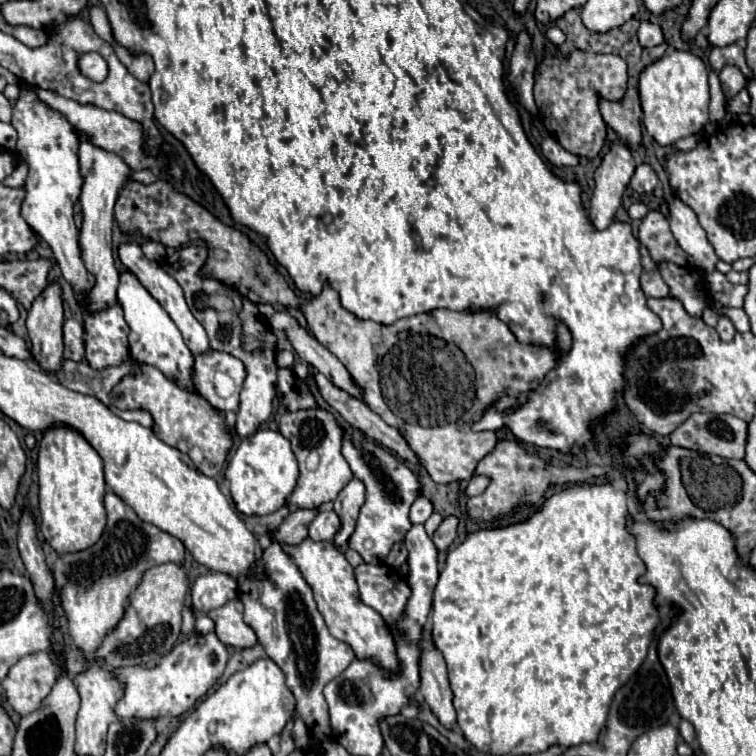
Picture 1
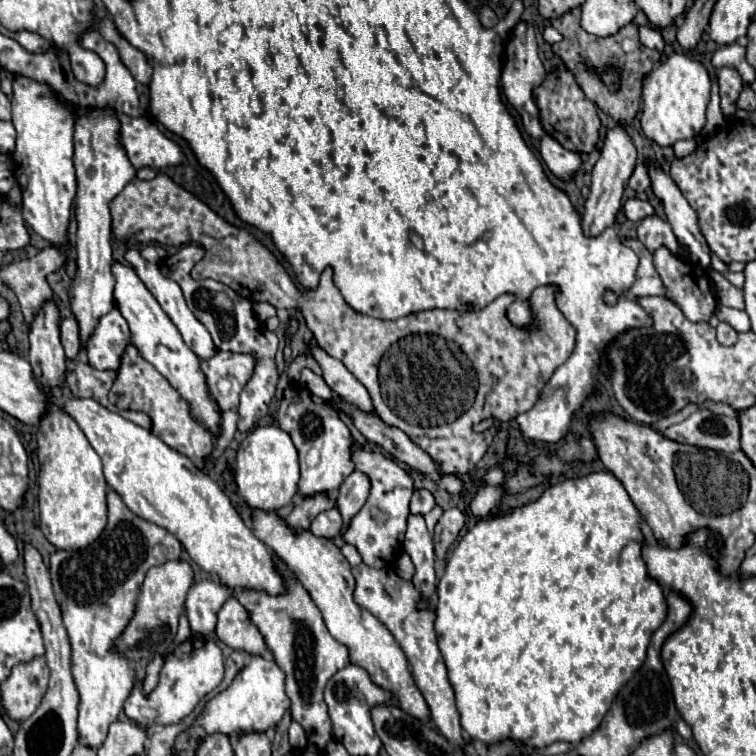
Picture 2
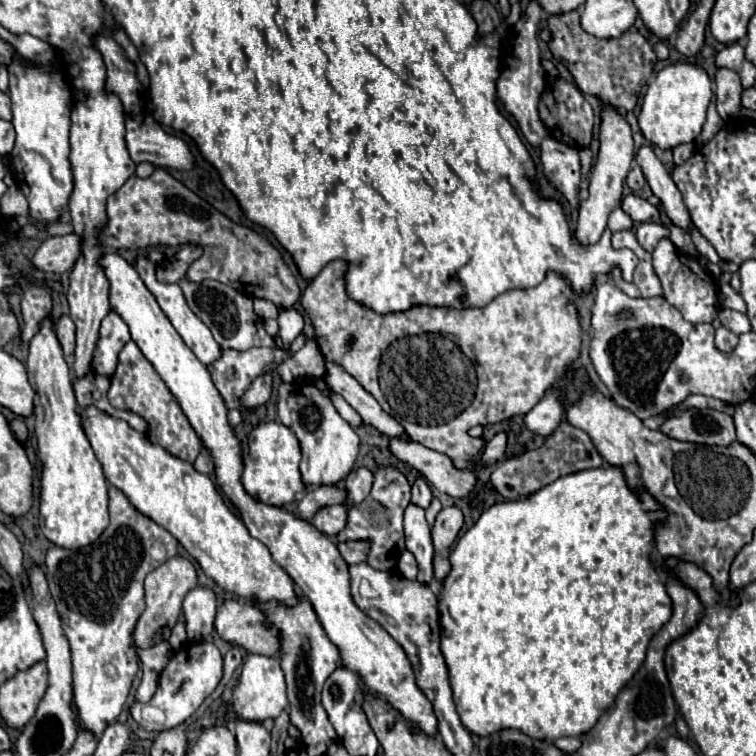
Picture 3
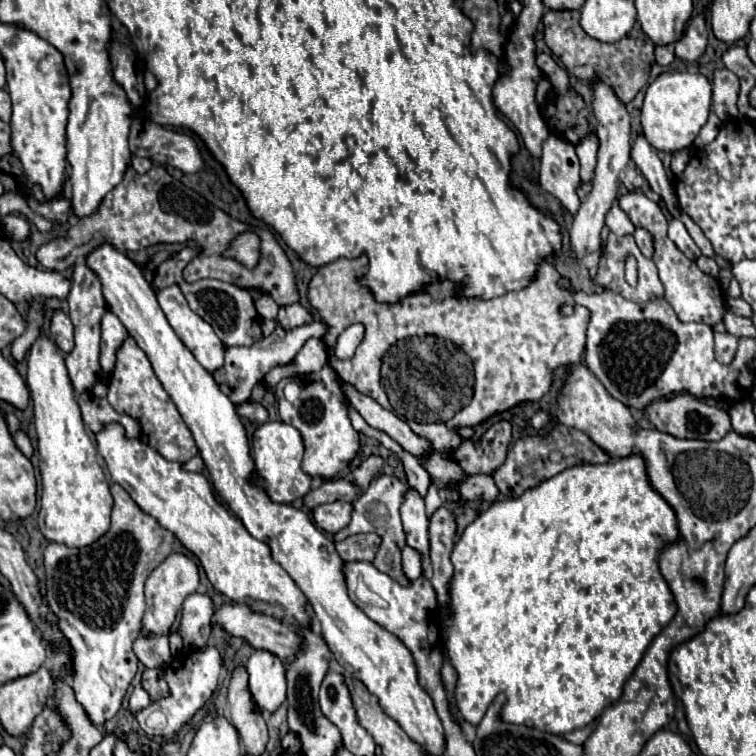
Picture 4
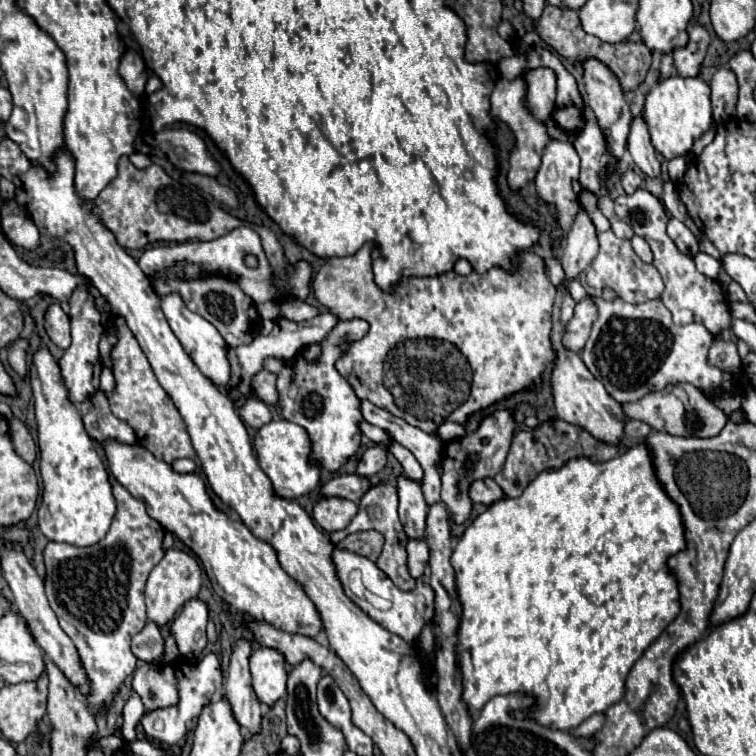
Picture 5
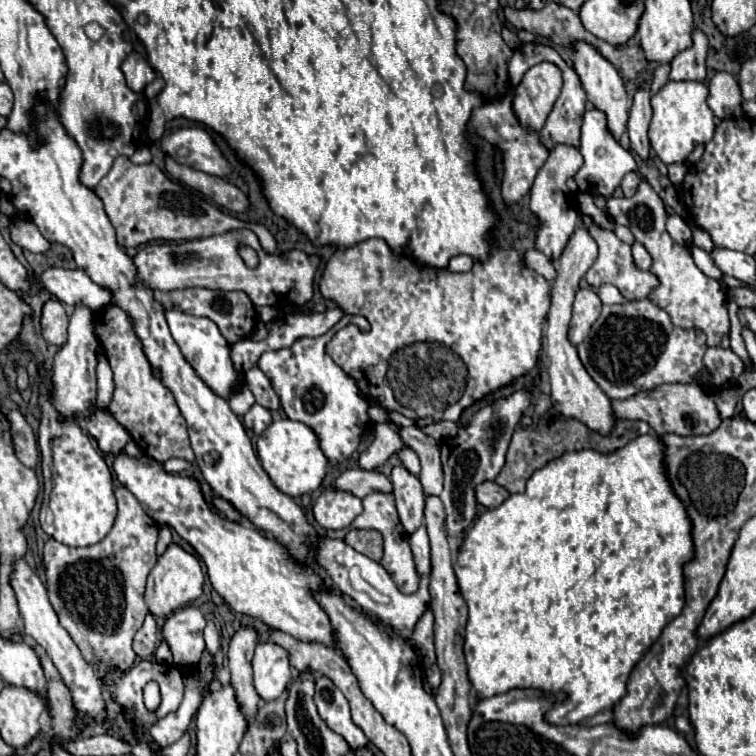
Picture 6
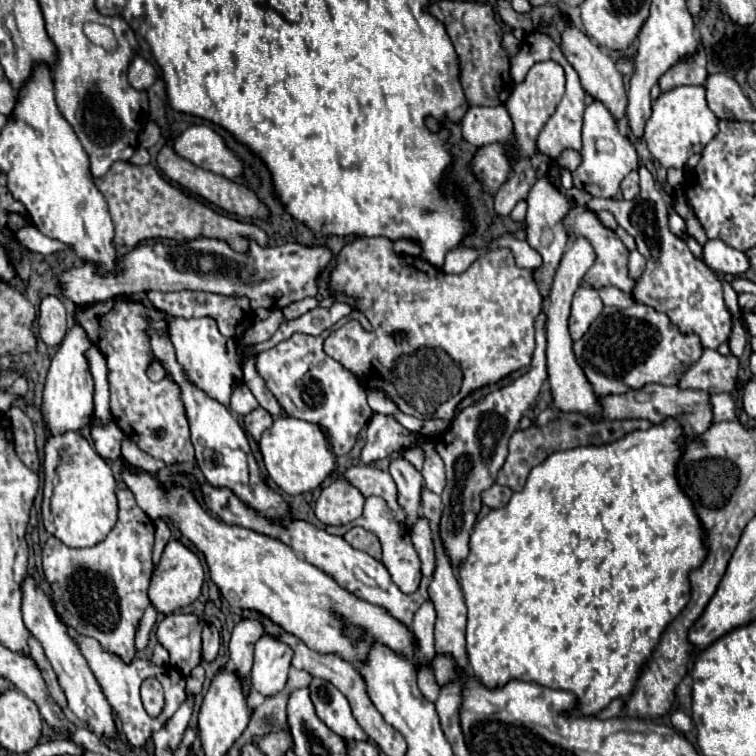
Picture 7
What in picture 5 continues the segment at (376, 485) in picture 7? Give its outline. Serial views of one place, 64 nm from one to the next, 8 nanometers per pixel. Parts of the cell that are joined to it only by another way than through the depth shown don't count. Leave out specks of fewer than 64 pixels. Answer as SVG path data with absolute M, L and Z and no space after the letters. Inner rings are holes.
M346 474L346 476L336 476L330 482L326 482L320 488L322 498L346 498L352 502L358 502L360 496L370 488L370 482L362 476L356 474Z

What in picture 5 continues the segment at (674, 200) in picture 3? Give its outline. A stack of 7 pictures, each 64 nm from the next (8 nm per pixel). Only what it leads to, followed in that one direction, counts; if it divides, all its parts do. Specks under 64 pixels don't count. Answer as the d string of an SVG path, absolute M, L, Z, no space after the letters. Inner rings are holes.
M642 118L632 120L632 130L628 136L628 152L634 158L634 164L652 180L660 180L660 162L656 158L656 150L650 144L650 136Z

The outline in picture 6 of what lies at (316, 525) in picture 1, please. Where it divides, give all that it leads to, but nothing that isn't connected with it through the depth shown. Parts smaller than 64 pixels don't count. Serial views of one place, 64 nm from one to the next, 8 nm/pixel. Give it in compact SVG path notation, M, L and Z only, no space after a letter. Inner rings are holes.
M332 488L324 490L314 504L314 518L326 530L340 530L350 526L350 522L360 512L362 512L360 498L346 492L336 492Z

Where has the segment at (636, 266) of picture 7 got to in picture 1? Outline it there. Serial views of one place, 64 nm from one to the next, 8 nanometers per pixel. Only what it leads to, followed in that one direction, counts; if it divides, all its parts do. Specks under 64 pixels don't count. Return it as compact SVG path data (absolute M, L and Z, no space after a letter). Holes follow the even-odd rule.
M656 210L648 212L648 216L640 224L638 240L648 248L656 264L660 262L672 262L676 266L692 264L690 256L676 244L668 226L668 218L662 212L656 212Z

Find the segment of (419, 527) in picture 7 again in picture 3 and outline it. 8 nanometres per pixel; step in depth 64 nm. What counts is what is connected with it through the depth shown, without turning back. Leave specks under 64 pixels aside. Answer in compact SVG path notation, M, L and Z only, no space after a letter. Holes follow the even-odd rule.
M408 550L400 556L400 560L398 560L398 570L400 570L400 574L402 574L404 578L408 578L408 580L414 580L414 578L416 578L418 566L416 566L414 556L412 556Z

